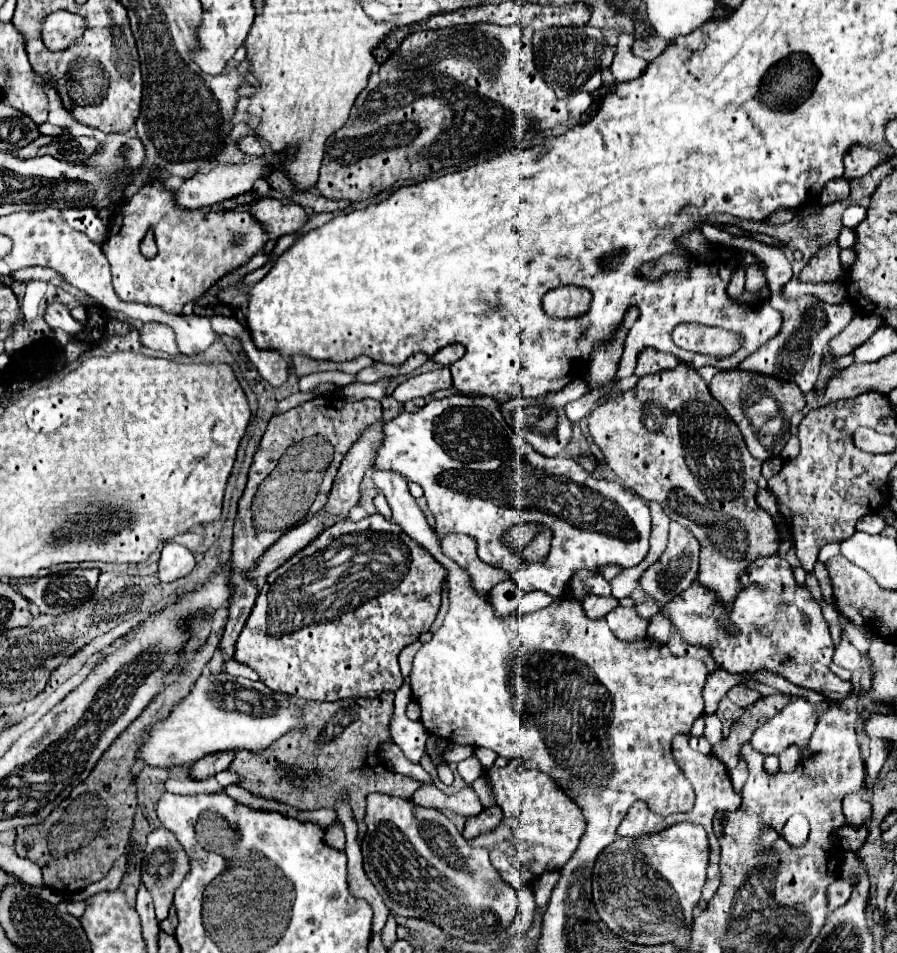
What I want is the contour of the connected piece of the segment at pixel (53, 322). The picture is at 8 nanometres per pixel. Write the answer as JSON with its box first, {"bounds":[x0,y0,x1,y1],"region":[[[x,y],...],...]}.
{"bounds":[44,304,82,334],"region":[[[50,304],[44,312],[44,320],[52,330],[64,330],[66,334],[78,334],[82,330],[80,322],[70,316],[70,310],[64,304]]]}

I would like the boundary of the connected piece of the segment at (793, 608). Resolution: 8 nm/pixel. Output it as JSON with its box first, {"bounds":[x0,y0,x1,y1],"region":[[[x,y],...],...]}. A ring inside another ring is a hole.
{"bounds":[660,554,852,700],"region":[[[778,554],[756,558],[740,574],[740,584],[742,590],[736,594],[730,610],[724,610],[718,604],[716,592],[694,582],[688,590],[664,604],[660,612],[688,644],[708,648],[718,668],[730,674],[768,670],[802,688],[820,692],[826,698],[842,700],[848,696],[852,684],[842,682],[830,670],[834,642],[820,612],[820,604],[812,598],[806,586],[800,586],[794,580],[790,564]],[[756,582],[764,584],[764,590],[752,586]]]}

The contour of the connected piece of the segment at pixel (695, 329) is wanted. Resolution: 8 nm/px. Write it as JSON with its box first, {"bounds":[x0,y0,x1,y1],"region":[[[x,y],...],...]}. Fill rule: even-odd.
{"bounds":[672,324,742,356],"region":[[[680,324],[676,326],[672,338],[684,350],[712,354],[712,356],[730,356],[740,348],[742,342],[740,336],[724,328],[712,328],[700,324]]]}

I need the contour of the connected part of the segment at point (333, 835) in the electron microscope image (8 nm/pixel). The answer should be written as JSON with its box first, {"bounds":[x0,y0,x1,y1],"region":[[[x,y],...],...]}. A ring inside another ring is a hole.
{"bounds":[326,824,345,850],"region":[[[332,824],[332,826],[328,828],[328,836],[326,836],[326,842],[328,842],[330,846],[338,848],[338,850],[345,849],[345,834],[340,824]]]}

